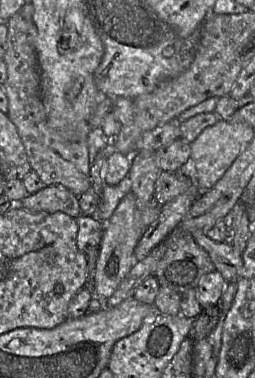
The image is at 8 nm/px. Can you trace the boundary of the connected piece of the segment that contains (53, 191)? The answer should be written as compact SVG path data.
M60 184L45 186L34 194L28 194L20 205L35 212L62 212L73 218L82 214L78 197Z

